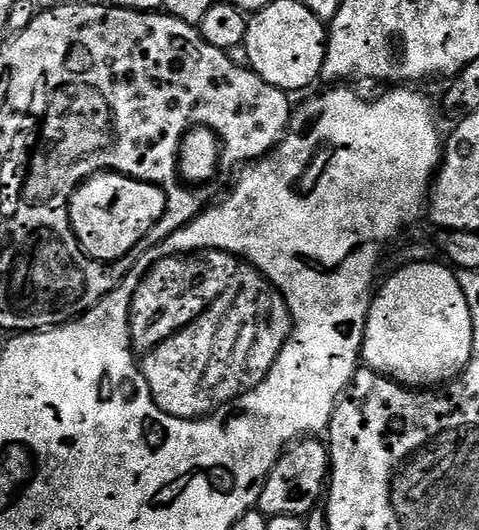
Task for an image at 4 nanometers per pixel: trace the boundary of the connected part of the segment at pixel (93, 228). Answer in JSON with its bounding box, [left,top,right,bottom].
[73,173,171,260]

